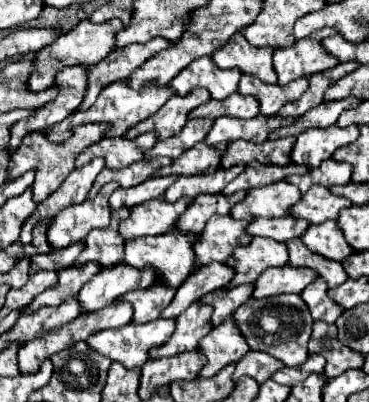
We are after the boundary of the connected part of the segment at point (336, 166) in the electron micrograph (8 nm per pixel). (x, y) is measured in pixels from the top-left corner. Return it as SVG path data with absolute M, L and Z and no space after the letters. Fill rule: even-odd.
M324 160L322 166L312 168L304 176L290 176L286 178L288 182L296 184L302 194L312 186L312 184L322 184L322 186L334 186L334 184L348 184L352 180L352 166L346 162L336 162L336 160Z

